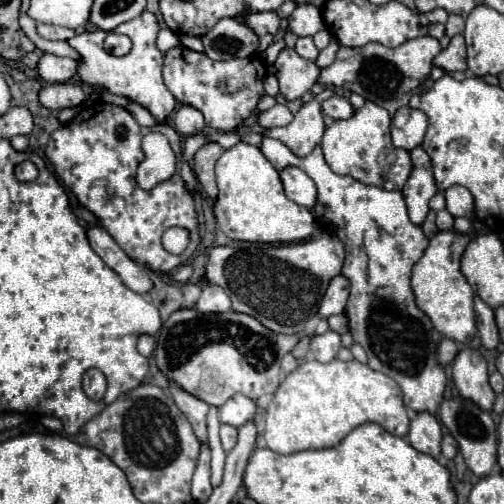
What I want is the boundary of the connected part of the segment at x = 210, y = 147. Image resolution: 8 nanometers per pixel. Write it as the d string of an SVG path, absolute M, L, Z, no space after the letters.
M207 143L193 157L193 171L197 175L197 181L203 185L203 189L207 191L207 195L211 199L217 199L217 183L215 183L213 167L215 167L215 163L223 151L225 149L219 147L217 143Z

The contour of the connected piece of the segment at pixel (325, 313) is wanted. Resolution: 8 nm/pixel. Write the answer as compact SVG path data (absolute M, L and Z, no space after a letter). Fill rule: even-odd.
M337 275L335 279L331 279L329 289L321 301L319 317L327 319L331 315L343 313L343 309L347 305L347 297L349 297L349 281L343 275Z

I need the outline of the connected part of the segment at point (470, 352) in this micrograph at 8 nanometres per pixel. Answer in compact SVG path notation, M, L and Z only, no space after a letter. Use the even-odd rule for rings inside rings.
M463 349L453 361L453 383L461 397L475 401L483 411L493 409L495 393L489 385L487 363L477 349Z

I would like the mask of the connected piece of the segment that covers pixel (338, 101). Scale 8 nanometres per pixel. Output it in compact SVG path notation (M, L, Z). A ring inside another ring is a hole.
M331 97L321 103L321 109L325 115L333 119L349 119L353 115L353 105L343 97Z

